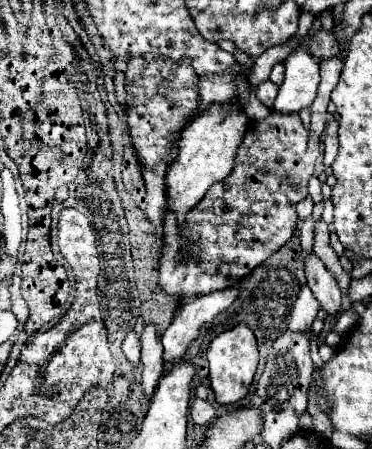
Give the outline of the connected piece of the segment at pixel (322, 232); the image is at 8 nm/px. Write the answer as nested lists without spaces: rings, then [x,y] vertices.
[[[320,219],[316,223],[316,235],[314,235],[314,253],[318,255],[318,259],[322,259],[322,263],[326,263],[326,269],[332,271],[334,279],[338,279],[338,287],[342,291],[341,312],[346,311],[352,307],[352,302],[346,296],[348,288],[350,287],[350,275],[342,269],[338,255],[334,253],[334,249],[330,247],[330,229],[328,225]]]

